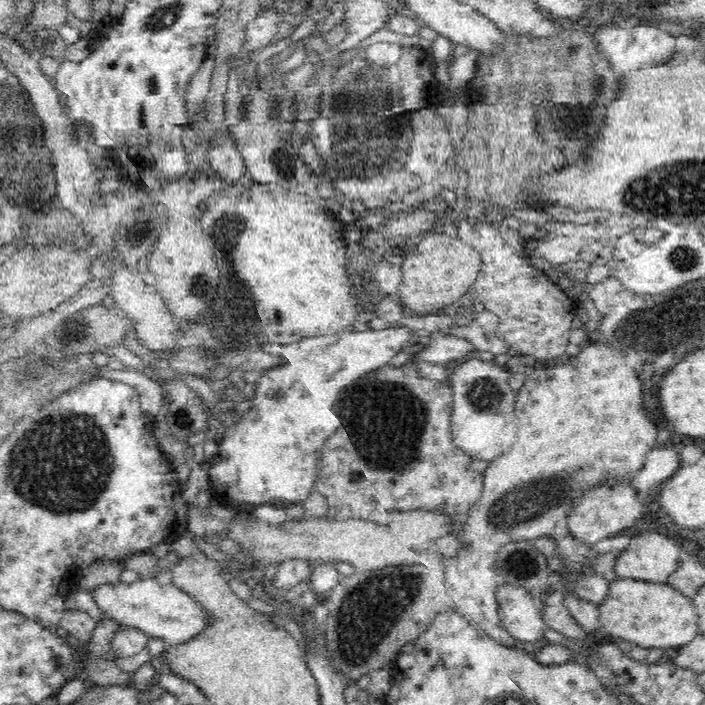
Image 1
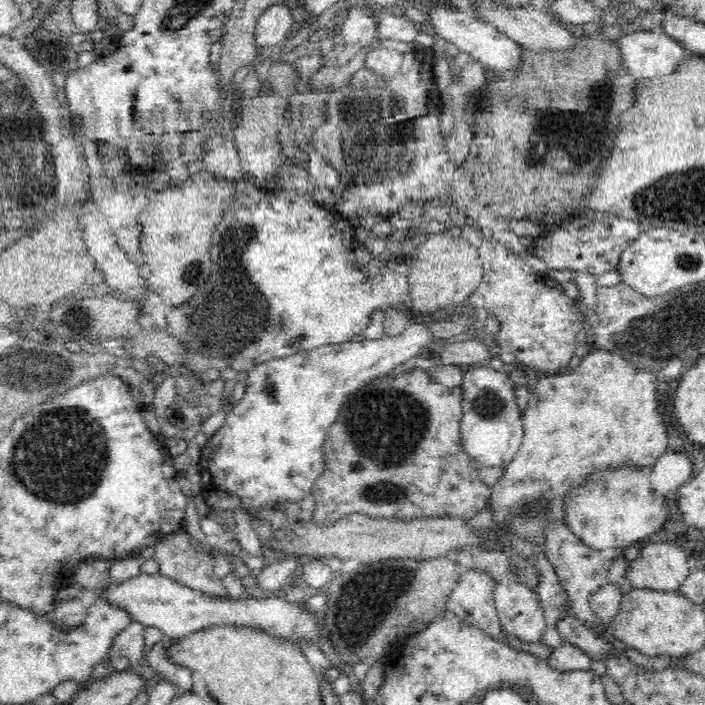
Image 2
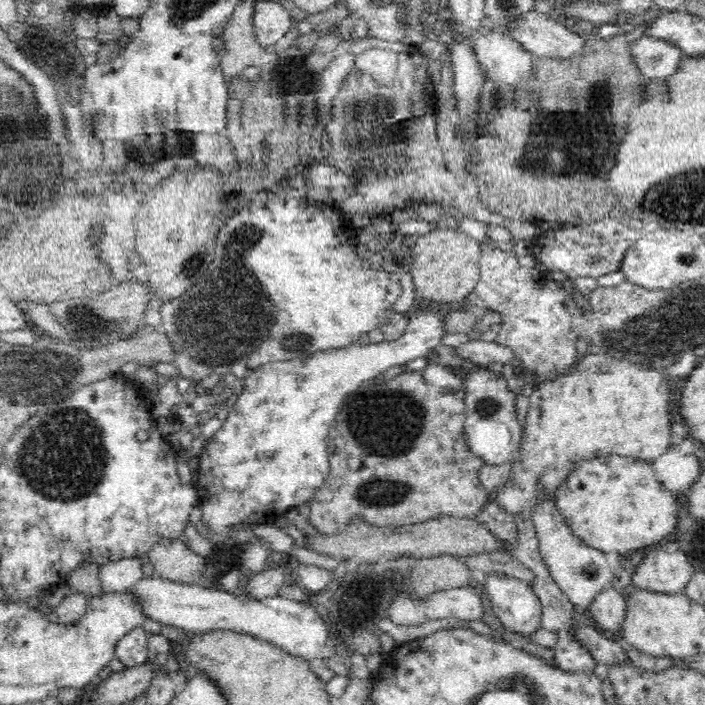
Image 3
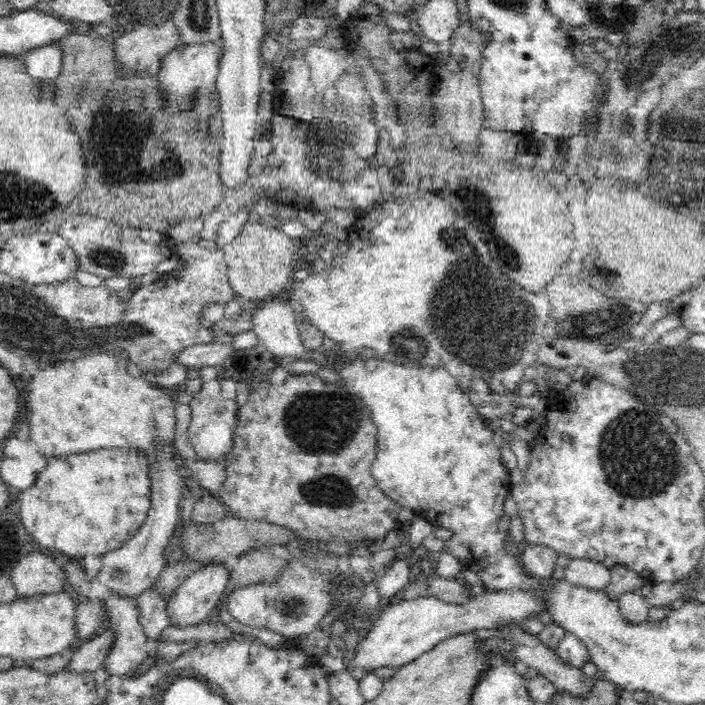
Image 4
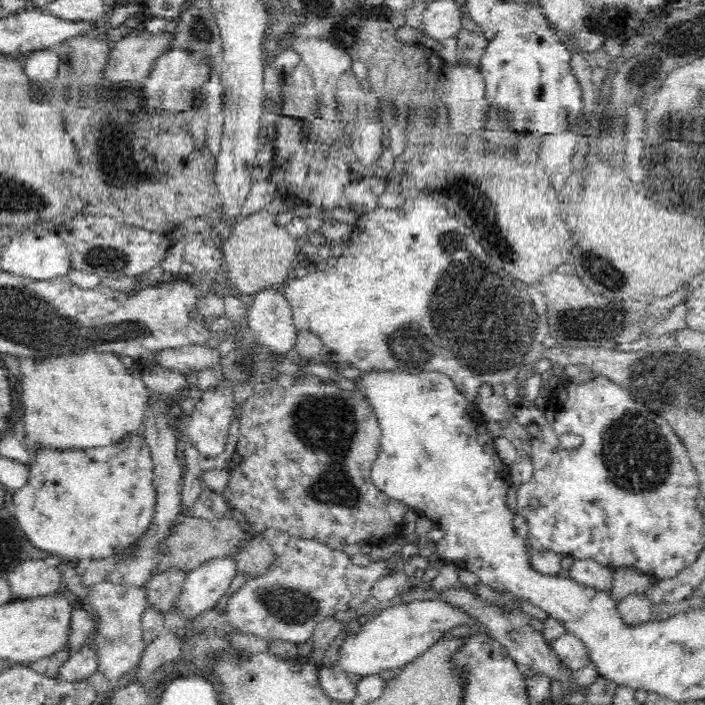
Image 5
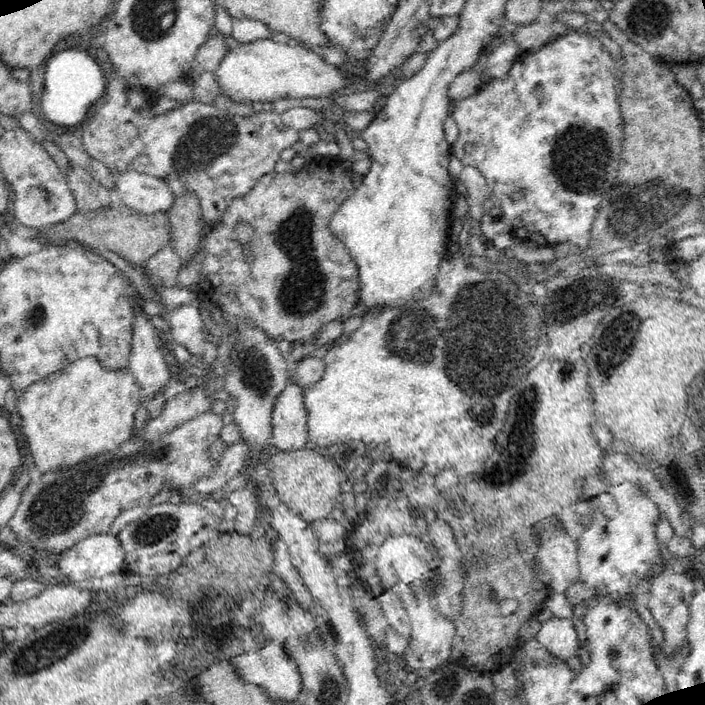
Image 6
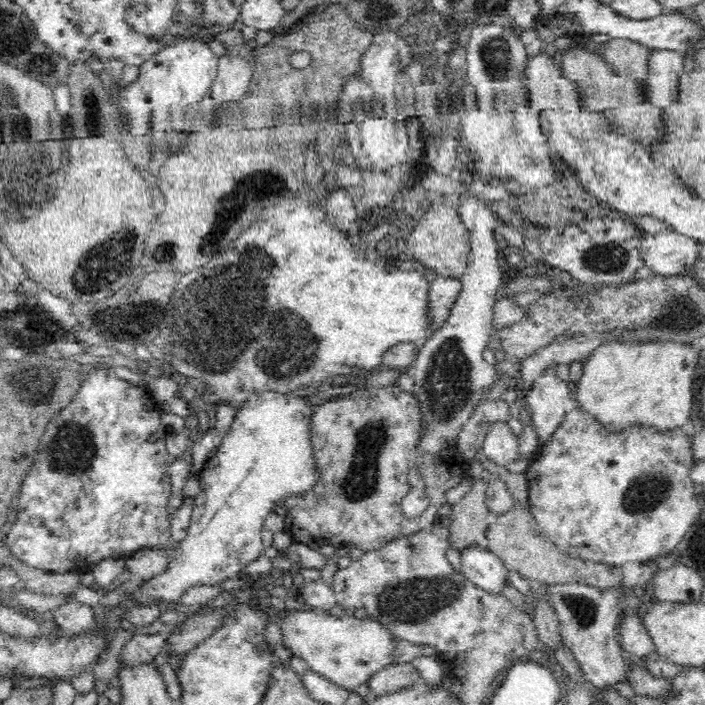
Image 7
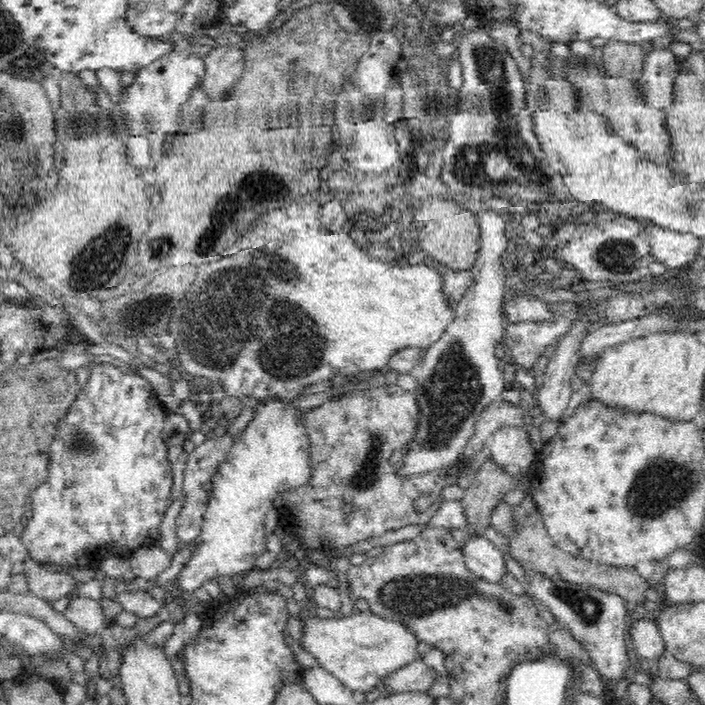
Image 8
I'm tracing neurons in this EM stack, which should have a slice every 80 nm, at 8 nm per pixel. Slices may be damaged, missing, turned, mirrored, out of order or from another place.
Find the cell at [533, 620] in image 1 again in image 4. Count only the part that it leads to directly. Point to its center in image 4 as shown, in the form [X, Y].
[191, 603]

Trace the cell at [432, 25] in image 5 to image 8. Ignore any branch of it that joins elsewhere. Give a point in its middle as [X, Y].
[256, 8]

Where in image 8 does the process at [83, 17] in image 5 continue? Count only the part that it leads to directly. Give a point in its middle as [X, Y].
[638, 7]

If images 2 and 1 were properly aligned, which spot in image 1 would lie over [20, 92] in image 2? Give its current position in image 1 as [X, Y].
[26, 99]

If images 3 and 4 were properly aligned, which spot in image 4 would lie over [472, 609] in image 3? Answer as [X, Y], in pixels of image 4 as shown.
[232, 609]

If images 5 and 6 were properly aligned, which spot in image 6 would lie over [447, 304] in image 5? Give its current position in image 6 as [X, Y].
[459, 363]

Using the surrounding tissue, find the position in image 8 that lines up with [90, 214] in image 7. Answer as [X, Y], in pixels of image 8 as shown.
[83, 216]

